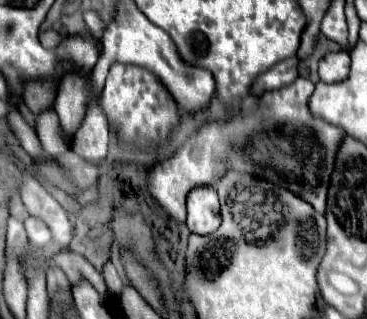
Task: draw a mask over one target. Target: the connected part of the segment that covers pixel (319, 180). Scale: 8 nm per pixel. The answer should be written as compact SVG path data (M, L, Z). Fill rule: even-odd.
M297 78L291 86L285 86L275 92L265 92L259 100L257 112L249 112L247 116L243 114L233 114L229 120L207 120L189 140L167 160L157 164L149 176L149 190L151 194L161 202L161 206L175 218L175 220L185 220L185 198L187 194L197 188L197 186L215 186L229 170L245 172L253 168L253 174L273 182L277 186L283 186L291 190L295 196L307 200L317 212L325 214L327 206L327 188L331 180L331 172L335 166L335 156L339 152L339 144L343 142L343 130L315 118L309 112L309 98L315 90L315 84L309 78Z

